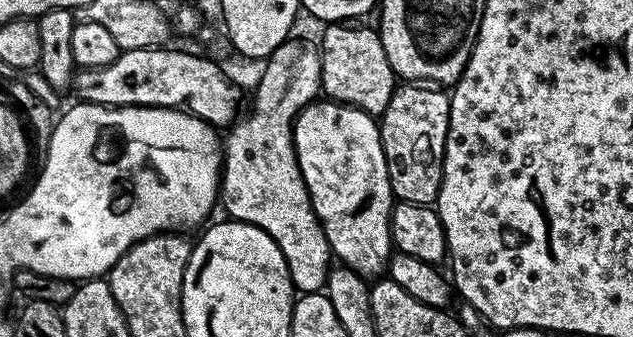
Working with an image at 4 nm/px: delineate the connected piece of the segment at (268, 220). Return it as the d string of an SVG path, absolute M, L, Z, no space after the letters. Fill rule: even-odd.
M291 38L268 57L264 67L266 69L263 70L262 77L258 80L258 89L254 92L250 117L247 120L239 119L224 136L220 204L221 207L226 207L225 215L229 219L255 224L272 238L272 242L276 242L276 246L280 246L280 254L284 254L290 280L299 293L320 292L325 289L332 267L332 253L322 224L314 213L304 178L300 174L292 125L298 113L307 104L319 99L322 92L322 53L315 45L313 48L302 40Z

